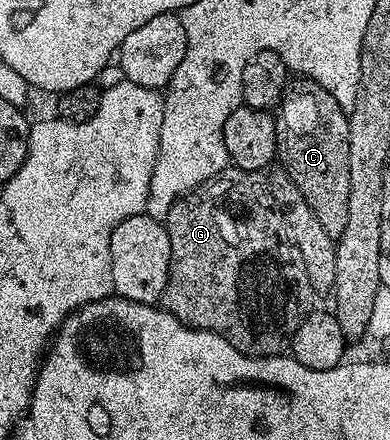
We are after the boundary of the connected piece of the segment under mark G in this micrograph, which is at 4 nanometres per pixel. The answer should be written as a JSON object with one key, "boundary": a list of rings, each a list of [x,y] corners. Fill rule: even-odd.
{"boundary":[[[230,165],[215,177],[200,183],[195,190],[188,191],[186,195],[177,199],[175,205],[171,205],[171,213],[167,213],[163,222],[171,241],[169,276],[163,296],[165,310],[171,312],[175,318],[183,321],[189,327],[198,327],[201,331],[213,331],[216,335],[222,335],[228,343],[235,345],[235,349],[239,349],[245,355],[268,357],[282,354],[290,346],[294,333],[311,310],[309,295],[314,294],[314,289],[309,284],[307,269],[303,265],[301,254],[290,246],[283,234],[281,210],[275,205],[275,197],[271,197],[268,178],[261,171],[242,171],[241,168]]]}

